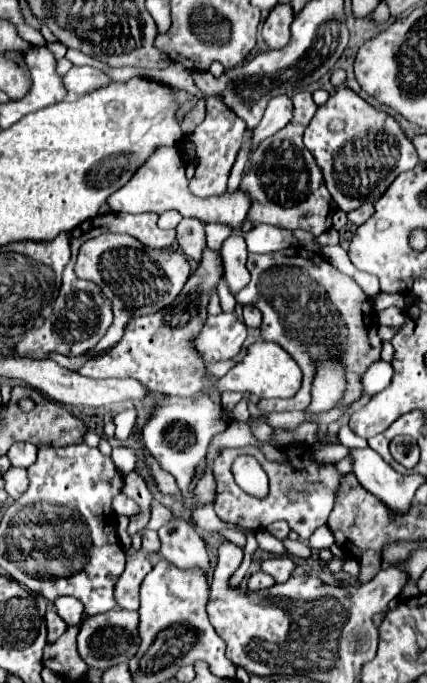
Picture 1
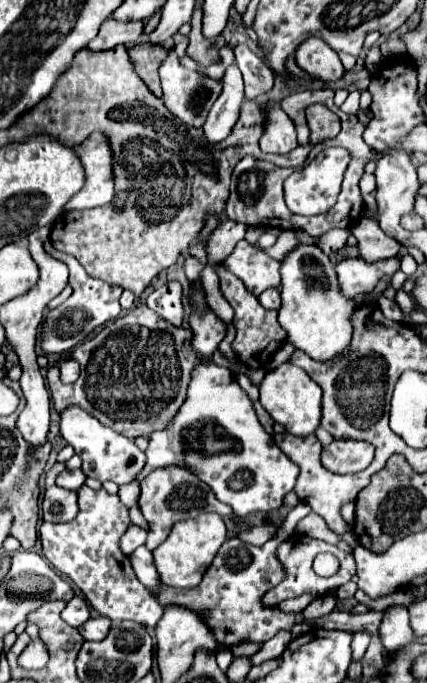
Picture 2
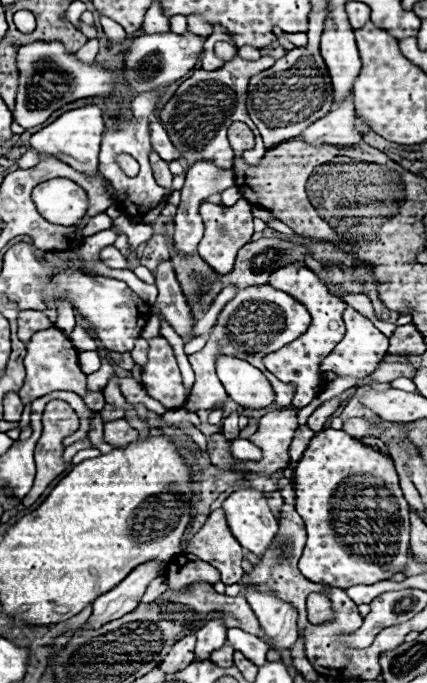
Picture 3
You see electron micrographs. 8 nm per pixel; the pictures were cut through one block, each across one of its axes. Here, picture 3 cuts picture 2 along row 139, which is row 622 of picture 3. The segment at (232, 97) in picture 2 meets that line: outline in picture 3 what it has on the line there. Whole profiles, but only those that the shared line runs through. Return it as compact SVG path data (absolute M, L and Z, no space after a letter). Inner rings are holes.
M212 618L208 620L208 624L204 624L196 636L198 636L198 642L196 642L196 656L198 658L208 658L212 650L218 650L224 646L226 642L226 624L222 618Z

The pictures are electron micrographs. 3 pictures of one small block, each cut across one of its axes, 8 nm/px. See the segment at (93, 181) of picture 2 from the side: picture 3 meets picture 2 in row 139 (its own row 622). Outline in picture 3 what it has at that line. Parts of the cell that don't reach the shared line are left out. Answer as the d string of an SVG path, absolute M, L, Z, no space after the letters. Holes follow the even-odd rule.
M160 562L140 564L138 568L134 568L134 572L126 576L126 580L92 602L94 610L84 628L100 628L102 624L118 620L120 616L132 612L140 604L140 598L146 592L150 580L154 580L156 576L160 576Z

